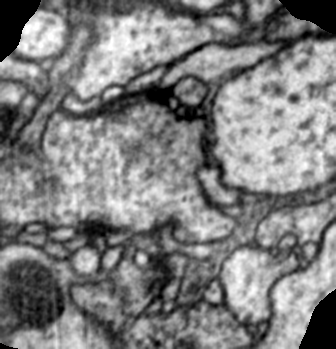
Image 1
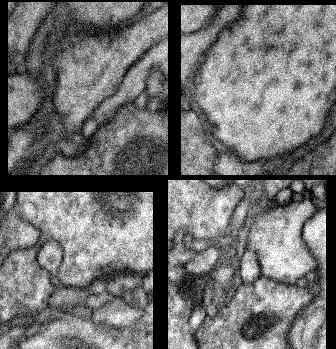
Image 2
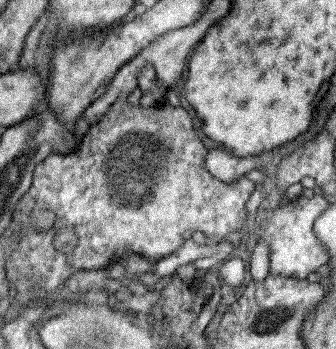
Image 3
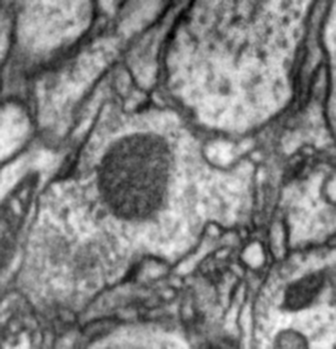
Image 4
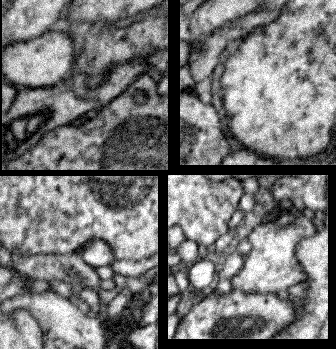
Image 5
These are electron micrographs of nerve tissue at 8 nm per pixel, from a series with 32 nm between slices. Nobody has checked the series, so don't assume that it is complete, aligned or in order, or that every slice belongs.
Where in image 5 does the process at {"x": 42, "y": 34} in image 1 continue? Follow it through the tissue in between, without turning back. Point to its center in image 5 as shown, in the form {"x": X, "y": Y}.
{"x": 40, "y": 62}

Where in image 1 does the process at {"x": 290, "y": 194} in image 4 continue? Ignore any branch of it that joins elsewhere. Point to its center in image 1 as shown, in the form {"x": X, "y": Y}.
{"x": 248, "y": 274}

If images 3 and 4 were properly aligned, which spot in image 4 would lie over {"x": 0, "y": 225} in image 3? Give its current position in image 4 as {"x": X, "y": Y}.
{"x": 16, "y": 262}

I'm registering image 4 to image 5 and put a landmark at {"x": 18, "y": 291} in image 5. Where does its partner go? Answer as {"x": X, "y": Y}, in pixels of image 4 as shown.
{"x": 92, "y": 338}

